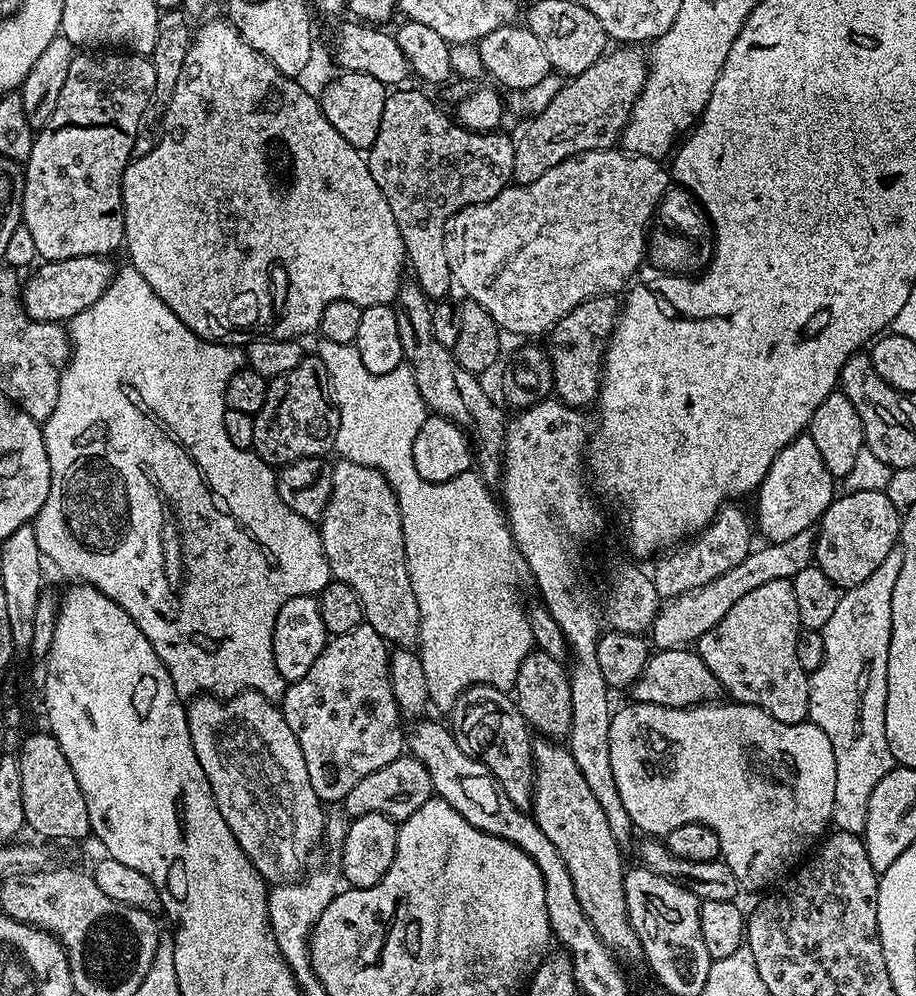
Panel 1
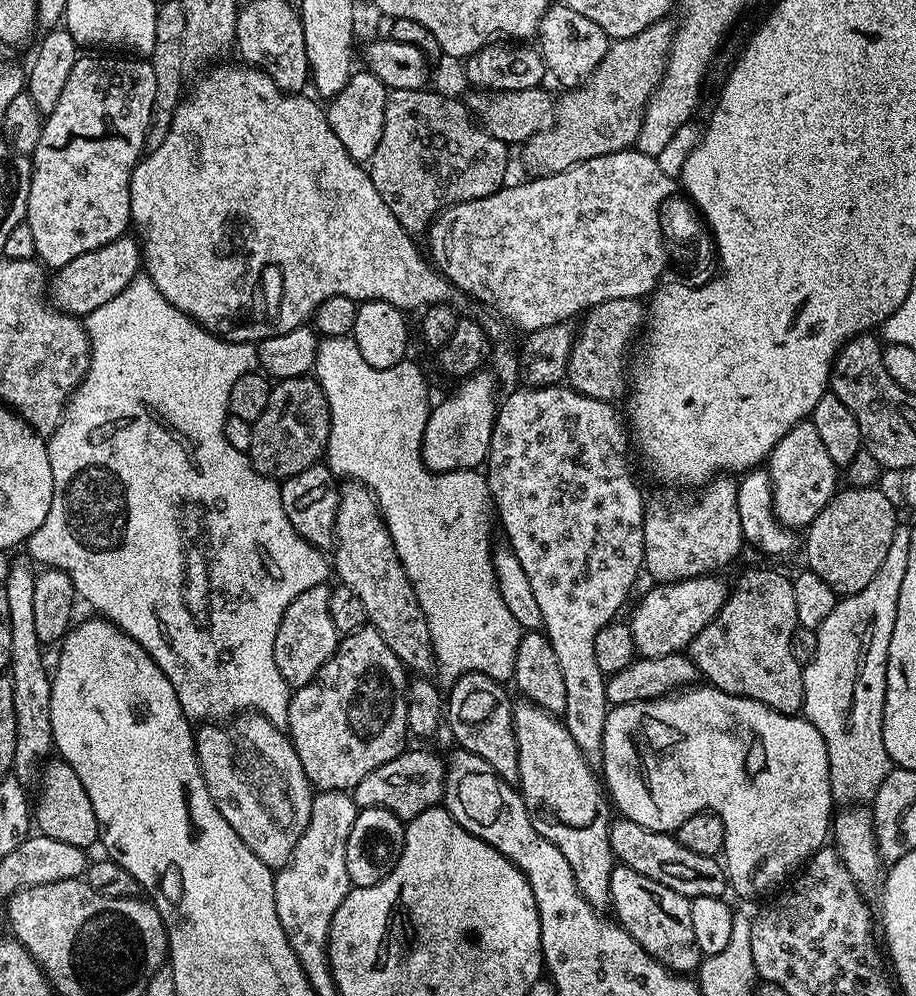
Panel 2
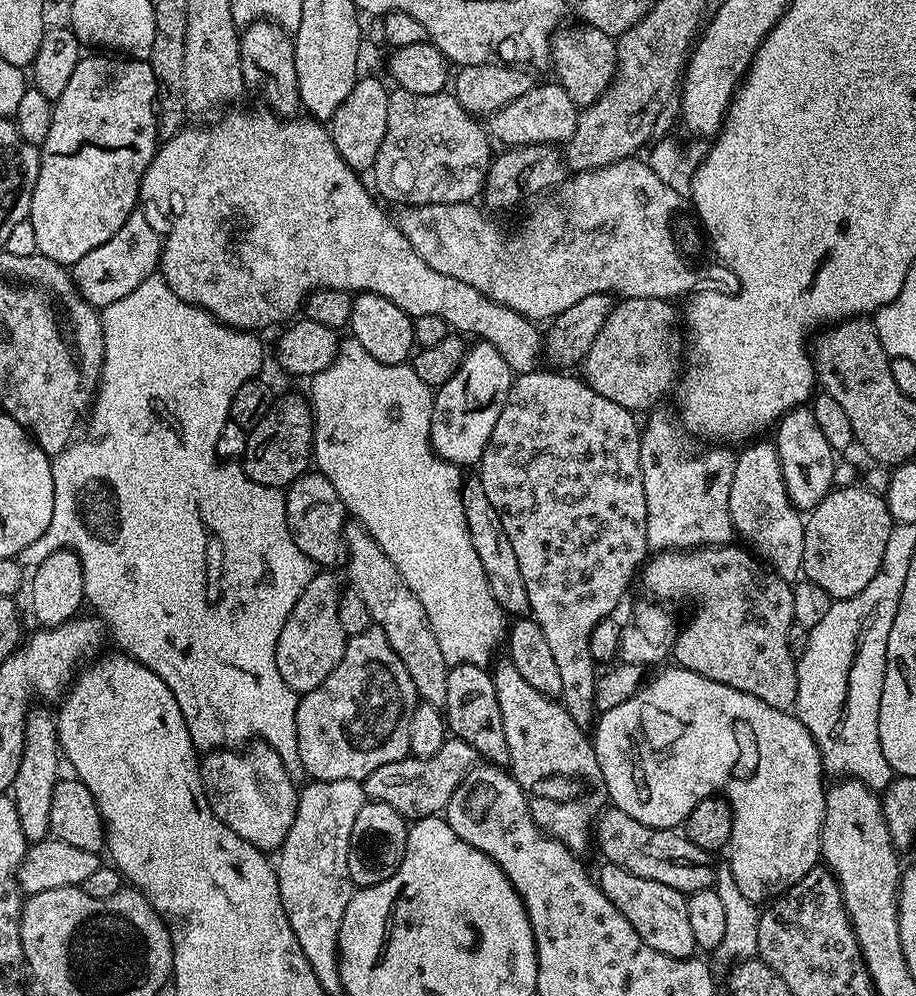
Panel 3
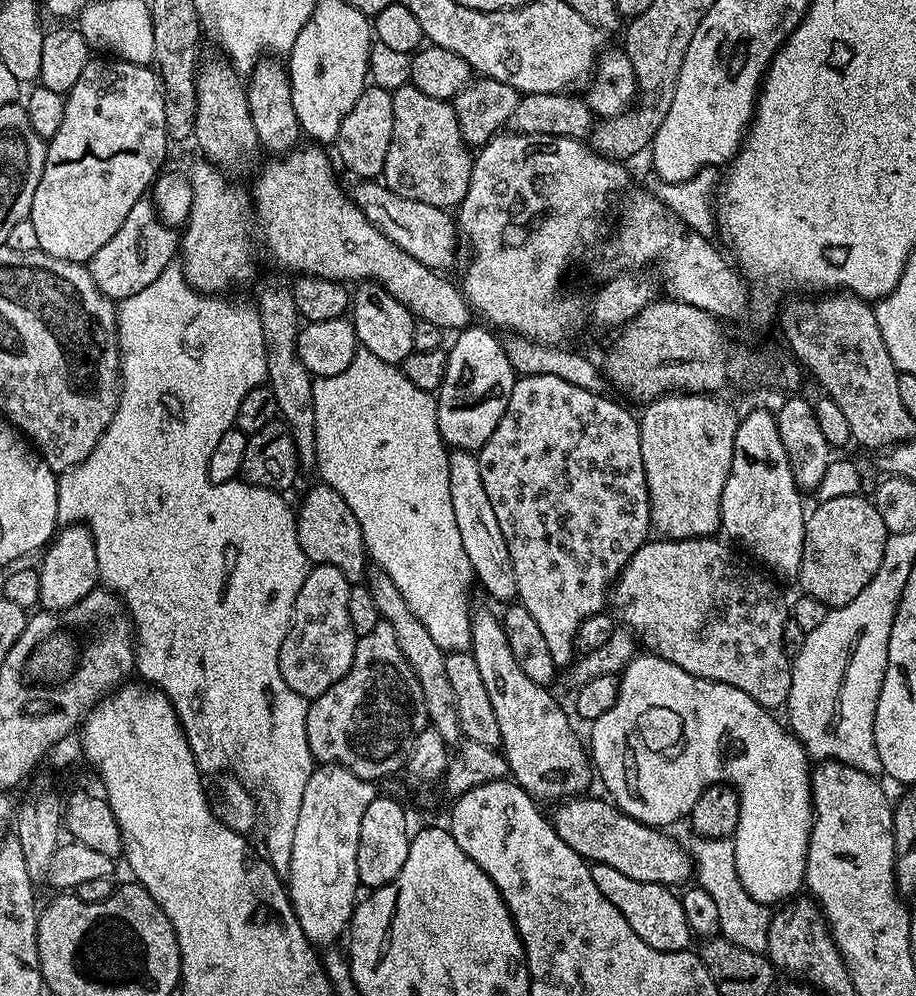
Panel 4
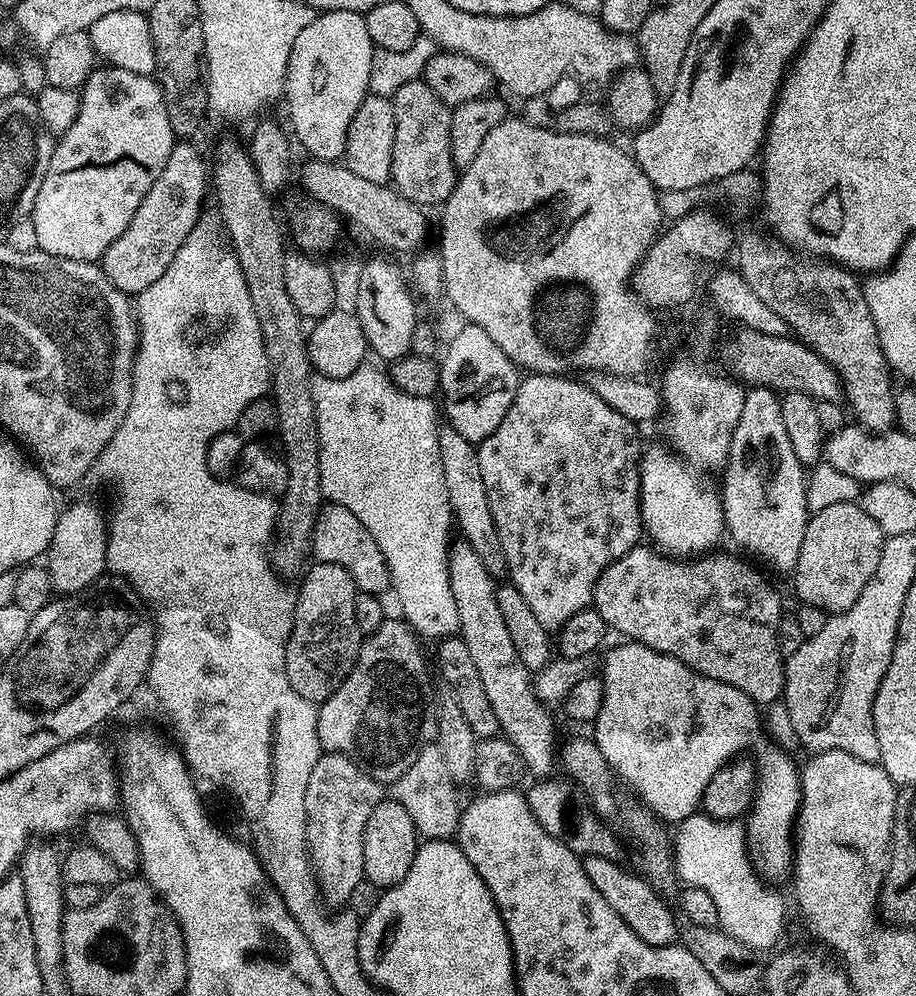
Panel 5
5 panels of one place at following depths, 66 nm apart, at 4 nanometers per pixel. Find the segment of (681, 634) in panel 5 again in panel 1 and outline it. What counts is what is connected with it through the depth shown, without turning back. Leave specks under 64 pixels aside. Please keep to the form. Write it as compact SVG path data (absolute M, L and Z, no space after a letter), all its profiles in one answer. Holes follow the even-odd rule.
M791 580L766 582L766 586L757 586L750 594L738 598L737 604L702 638L697 640L694 650L710 666L714 678L718 678L721 689L728 692L737 704L749 704L762 709L766 714L778 718L778 722L803 724L808 720L810 690L808 689L809 673L802 670L798 662L798 638L802 631L798 614L798 598L794 598Z

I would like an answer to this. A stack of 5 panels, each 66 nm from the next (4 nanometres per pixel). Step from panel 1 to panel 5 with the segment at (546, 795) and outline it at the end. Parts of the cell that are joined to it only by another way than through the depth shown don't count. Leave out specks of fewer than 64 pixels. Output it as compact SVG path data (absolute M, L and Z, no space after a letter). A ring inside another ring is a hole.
M463 538L453 539L448 550L448 573L450 574L450 590L454 590L454 602L458 602L459 637L466 642L467 648L478 669L478 678L482 678L482 687L486 690L486 698L494 710L500 723L500 732L505 740L509 740L524 759L525 769L533 772L533 777L548 778L553 775L552 767L558 764L558 740L556 744L556 724L552 721L549 705L543 704L536 696L536 685L533 673L522 666L522 658L518 658L518 650L514 650L514 642L506 630L506 621L502 619L502 610L498 610L496 597L497 581L486 570L482 558L478 558L478 550L470 546Z

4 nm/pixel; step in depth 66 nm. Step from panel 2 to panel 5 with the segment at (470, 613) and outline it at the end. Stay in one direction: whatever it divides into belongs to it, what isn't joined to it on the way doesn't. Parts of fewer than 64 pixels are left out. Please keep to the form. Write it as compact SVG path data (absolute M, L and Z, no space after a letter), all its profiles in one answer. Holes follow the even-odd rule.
M368 362L354 370L350 378L313 379L312 393L316 415L326 418L326 422L318 426L321 497L327 503L346 506L346 510L374 534L374 542L378 542L378 550L382 550L386 558L391 587L394 592L396 588L400 599L399 615L404 623L411 626L417 636L429 636L432 642L457 635L460 630L458 602L454 602L448 573L448 531L454 528L454 517L446 494L442 458L438 454L441 425L436 424L437 401L430 396L411 396L398 390L385 369L383 372L380 368L371 368Z

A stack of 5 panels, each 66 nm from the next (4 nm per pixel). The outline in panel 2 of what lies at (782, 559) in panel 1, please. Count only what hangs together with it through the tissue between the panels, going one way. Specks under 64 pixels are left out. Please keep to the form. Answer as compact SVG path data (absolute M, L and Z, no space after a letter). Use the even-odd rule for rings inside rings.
M716 574L695 576L692 580L677 579L675 582L660 582L636 604L630 627L634 646L640 656L662 658L666 654L684 652L700 631L722 610L730 591Z

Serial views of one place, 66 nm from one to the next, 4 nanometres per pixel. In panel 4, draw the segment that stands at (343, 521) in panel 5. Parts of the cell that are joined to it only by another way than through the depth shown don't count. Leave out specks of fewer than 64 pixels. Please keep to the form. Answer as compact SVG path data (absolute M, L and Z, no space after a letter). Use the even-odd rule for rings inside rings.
M316 482L316 485L301 498L300 509L297 512L295 509L294 523L302 554L306 554L309 565L338 566L338 570L342 570L350 582L365 579L366 549L362 538L362 526L358 526L354 510L346 506L346 498L342 498L338 490L323 482Z

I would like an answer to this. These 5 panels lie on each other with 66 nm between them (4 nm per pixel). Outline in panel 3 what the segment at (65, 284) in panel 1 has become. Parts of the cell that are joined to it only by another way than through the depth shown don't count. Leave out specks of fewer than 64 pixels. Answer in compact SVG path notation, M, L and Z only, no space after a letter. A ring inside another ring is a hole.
M132 212L114 238L102 242L102 246L94 246L90 254L78 258L78 262L71 265L72 280L81 298L97 310L118 302L118 298L126 298L130 290L138 290L138 286L142 286L142 282L146 282L146 278L159 269L162 236L156 233L155 226L142 212Z

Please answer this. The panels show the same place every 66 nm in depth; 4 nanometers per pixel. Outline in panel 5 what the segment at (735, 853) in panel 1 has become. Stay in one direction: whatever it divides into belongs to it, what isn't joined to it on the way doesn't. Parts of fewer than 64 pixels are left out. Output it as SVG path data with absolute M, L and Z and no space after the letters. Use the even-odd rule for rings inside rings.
M620 642L602 660L604 705L594 721L594 739L602 758L611 766L619 783L627 788L661 821L679 822L700 808L706 782L727 764L737 759L762 737L762 716L756 701L734 686L706 678L682 662L650 650L645 644ZM771 742L760 744L756 748L756 798L750 809L750 815L746 820L746 835L750 855L754 861L756 873L765 882L776 882L789 875L792 870L792 858L794 855L794 825L796 814L800 810L800 774L798 764L791 760L789 753L783 748L777 748Z

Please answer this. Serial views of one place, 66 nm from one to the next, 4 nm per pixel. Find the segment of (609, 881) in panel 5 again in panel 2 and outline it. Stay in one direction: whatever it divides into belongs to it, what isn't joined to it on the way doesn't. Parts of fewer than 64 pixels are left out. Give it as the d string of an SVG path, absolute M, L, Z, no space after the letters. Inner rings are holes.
M621 863L612 869L610 890L610 908L616 911L615 919L632 935L634 942L646 950L646 954L662 962L671 972L692 974L699 969L702 957L690 918L692 901L687 896L674 894L670 886L662 886L662 882L654 882L654 878L646 878L638 874L638 870L630 870Z

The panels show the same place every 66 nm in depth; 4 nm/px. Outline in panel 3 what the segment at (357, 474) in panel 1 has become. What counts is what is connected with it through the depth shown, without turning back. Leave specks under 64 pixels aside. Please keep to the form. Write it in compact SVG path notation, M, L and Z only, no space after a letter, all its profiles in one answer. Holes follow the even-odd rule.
M359 522L349 523L345 527L344 540L348 543L346 573L352 579L351 591L357 592L362 602L366 602L373 625L382 629L390 646L394 646L394 654L402 658L402 666L410 670L410 682L414 682L417 697L423 703L443 709L450 666L446 658L442 658L438 638L434 638L434 630L426 618L426 610L422 610L422 602L418 602L414 590L406 586L402 574L398 574L394 562L390 562L382 546L374 542L374 538Z

